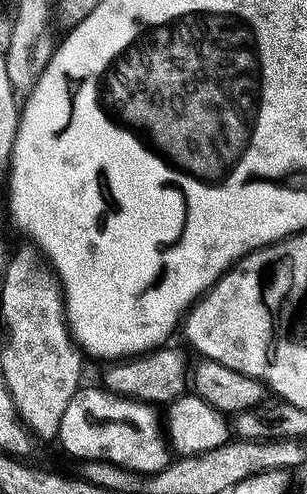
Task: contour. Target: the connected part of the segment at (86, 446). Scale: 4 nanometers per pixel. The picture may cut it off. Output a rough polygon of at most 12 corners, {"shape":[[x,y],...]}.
{"shape":[[82,388],[59,443],[81,462],[161,474],[158,411]]}

